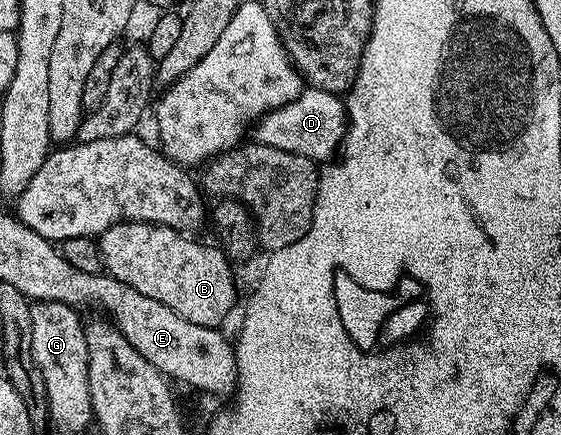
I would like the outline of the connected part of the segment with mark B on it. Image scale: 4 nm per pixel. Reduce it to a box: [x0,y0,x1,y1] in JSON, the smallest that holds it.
[103,221,235,324]

